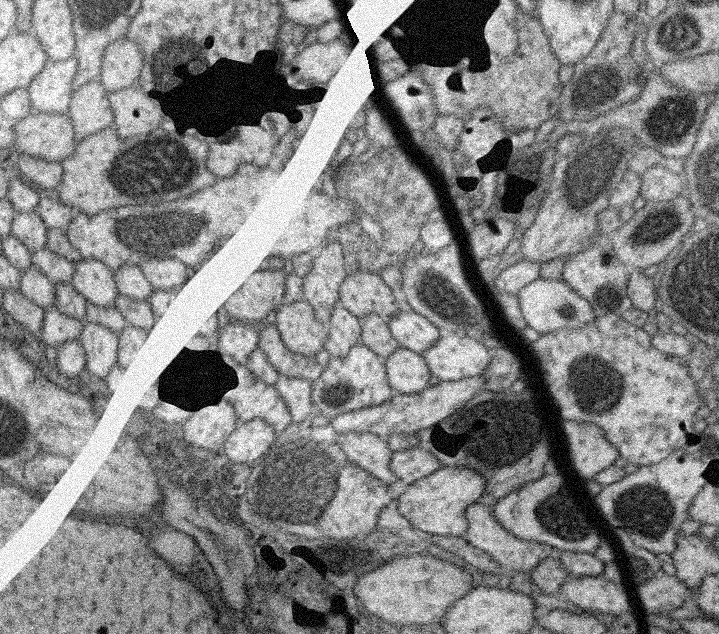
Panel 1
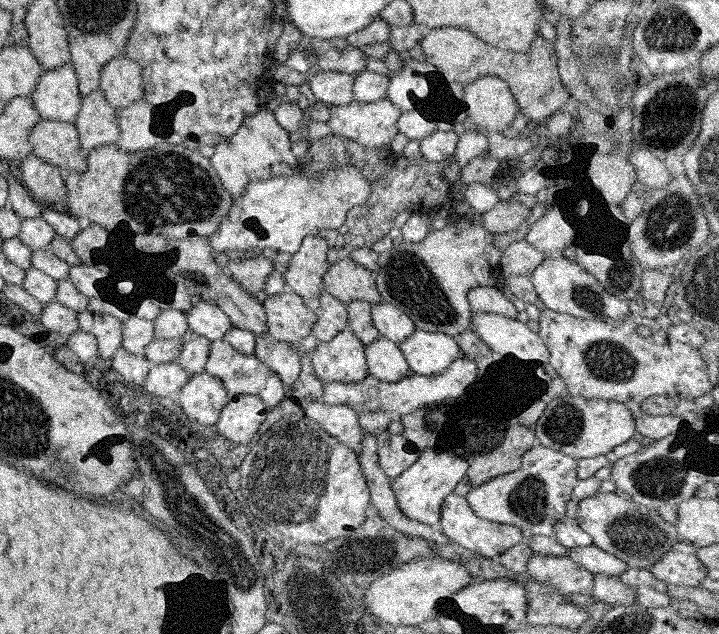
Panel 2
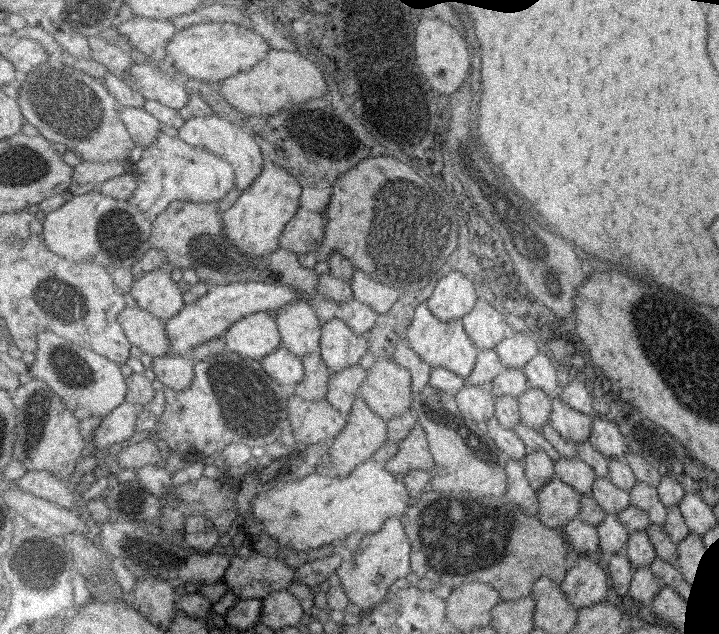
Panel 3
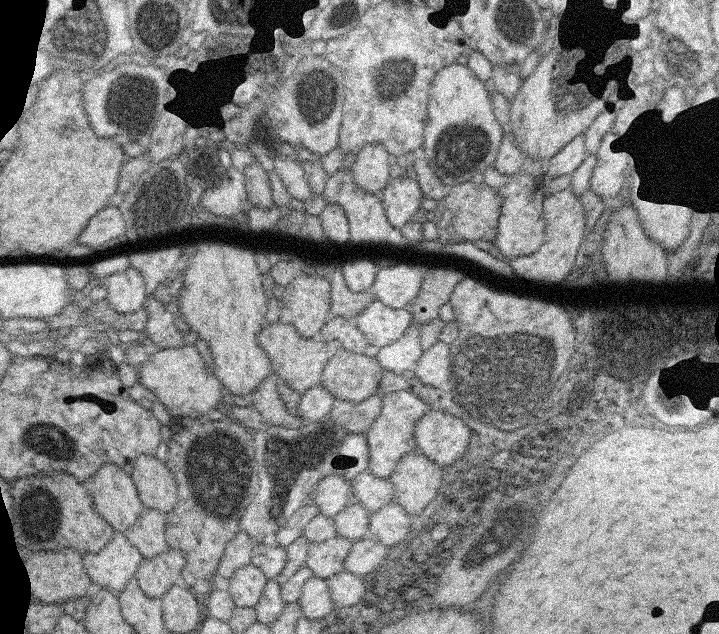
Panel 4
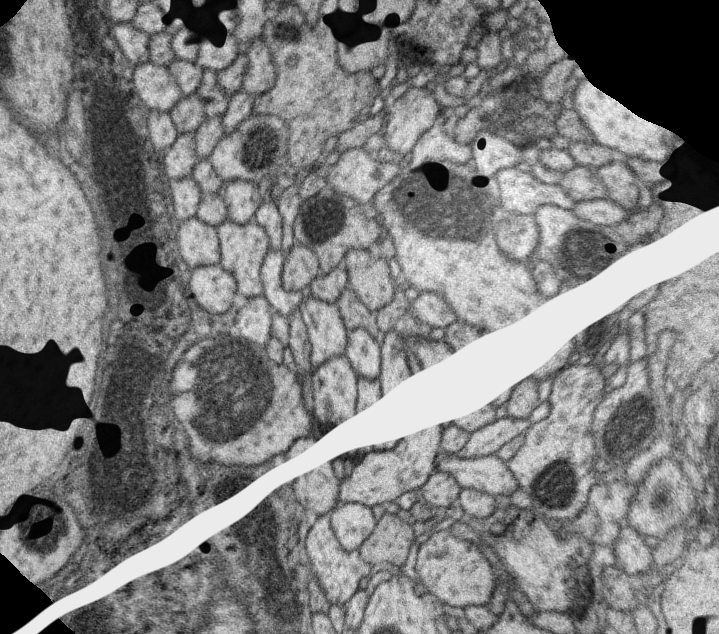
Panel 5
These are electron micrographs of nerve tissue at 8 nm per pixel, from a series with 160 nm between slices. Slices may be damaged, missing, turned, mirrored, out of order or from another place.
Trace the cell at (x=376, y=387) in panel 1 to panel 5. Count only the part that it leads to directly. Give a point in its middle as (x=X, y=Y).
(x=326, y=332)

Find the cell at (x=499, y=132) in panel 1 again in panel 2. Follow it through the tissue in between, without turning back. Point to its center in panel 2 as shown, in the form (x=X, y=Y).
(x=490, y=102)

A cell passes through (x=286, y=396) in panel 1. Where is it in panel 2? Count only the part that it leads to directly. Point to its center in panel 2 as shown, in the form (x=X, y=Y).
(x=283, y=357)

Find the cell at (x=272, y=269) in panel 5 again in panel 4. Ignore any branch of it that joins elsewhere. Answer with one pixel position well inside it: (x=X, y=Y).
(x=398, y=356)

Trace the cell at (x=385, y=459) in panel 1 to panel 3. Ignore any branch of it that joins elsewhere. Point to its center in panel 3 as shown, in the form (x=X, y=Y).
(x=380, y=297)

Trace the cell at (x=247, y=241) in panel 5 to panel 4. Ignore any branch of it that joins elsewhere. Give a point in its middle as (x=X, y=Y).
(x=392, y=434)

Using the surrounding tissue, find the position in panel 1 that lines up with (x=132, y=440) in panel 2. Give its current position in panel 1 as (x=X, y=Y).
(x=135, y=454)

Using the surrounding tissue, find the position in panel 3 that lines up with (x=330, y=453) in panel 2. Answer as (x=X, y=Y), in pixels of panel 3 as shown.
(x=369, y=240)

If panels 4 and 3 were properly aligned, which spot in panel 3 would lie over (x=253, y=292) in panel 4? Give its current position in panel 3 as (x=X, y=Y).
(x=294, y=484)

